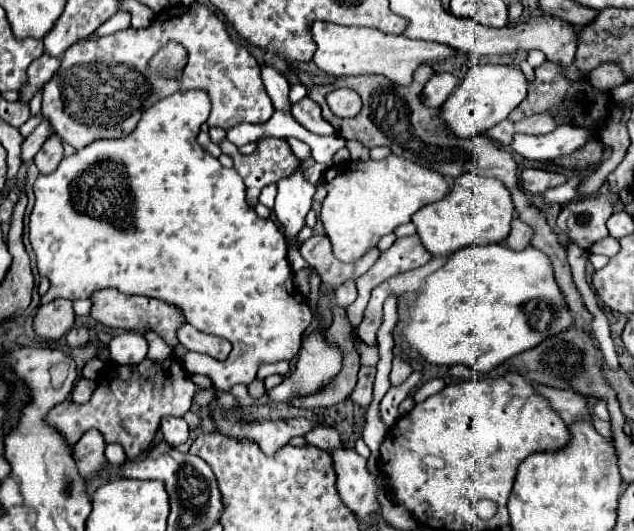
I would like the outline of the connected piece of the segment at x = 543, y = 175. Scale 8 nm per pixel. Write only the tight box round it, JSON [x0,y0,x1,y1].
[521,169,567,193]

